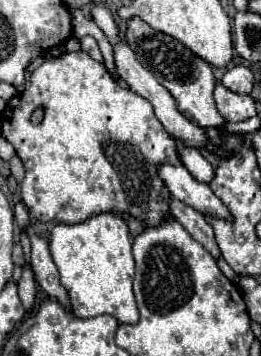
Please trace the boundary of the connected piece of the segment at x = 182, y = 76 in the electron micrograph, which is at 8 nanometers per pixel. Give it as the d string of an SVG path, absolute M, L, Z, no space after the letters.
M131 18L127 24L127 44L137 52L139 62L159 80L159 84L171 92L171 96L177 100L179 112L183 112L193 124L199 124L201 128L221 128L227 124L215 108L213 90L217 80L213 76L211 64L201 60L175 38L163 32L155 32L147 22L139 18Z

